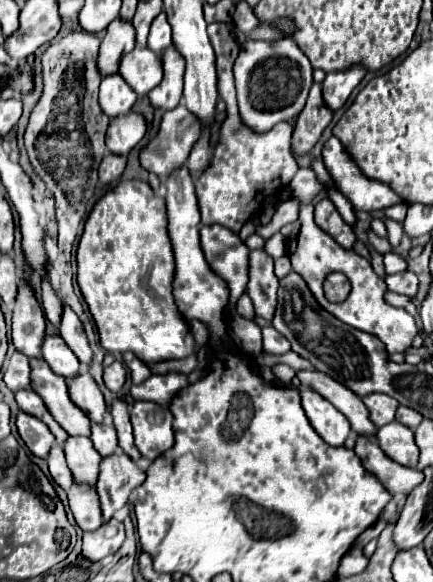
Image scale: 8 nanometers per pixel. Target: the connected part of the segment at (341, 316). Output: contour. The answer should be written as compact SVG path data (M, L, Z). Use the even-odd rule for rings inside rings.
M303 205L301 213L299 213L299 219L291 225L285 225L281 229L281 233L283 233L283 237L287 239L287 245L289 245L289 253L291 253L289 259L293 261L293 271L299 273L305 279L313 297L319 301L319 305L325 311L333 313L339 321L343 321L343 323L347 323L355 329L361 329L365 333L371 333L371 335L379 337L385 343L389 353L399 353L399 351L405 351L407 347L411 347L411 341L417 335L415 317L411 313L407 313L403 307L393 307L393 305L385 303L385 299L383 299L383 293L387 289L385 281L373 271L373 267L367 259L363 259L361 255L357 255L351 249L341 247L329 233L325 233L315 223L313 205ZM331 271L341 271L351 281L351 293L341 303L329 303L323 297L323 279Z

